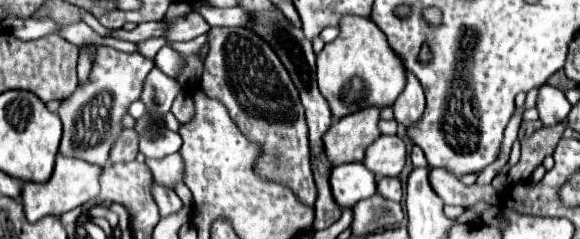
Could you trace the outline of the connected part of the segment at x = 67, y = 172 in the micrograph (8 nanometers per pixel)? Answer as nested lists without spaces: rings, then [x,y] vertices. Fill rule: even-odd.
[[[57,155],[57,163],[55,163],[55,171],[51,175],[51,179],[47,183],[25,183],[23,185],[23,207],[25,207],[25,215],[31,223],[39,221],[45,215],[61,215],[65,211],[71,211],[87,201],[91,201],[93,197],[97,197],[99,191],[99,175],[101,175],[99,165],[89,165],[87,161],[81,161],[77,157],[65,157],[65,155]]]

